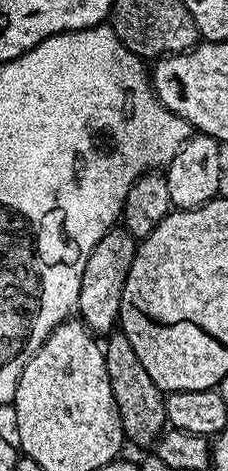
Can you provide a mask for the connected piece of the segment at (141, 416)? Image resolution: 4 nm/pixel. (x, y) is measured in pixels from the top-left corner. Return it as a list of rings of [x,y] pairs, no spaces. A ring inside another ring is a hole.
[[[121,331],[111,332],[105,338],[104,352],[108,379],[112,383],[112,395],[116,399],[125,440],[143,447],[153,446],[168,425],[163,390],[159,389],[152,375],[144,371],[144,363],[140,363],[140,355],[132,351],[132,343],[128,343],[128,335],[124,335]]]

